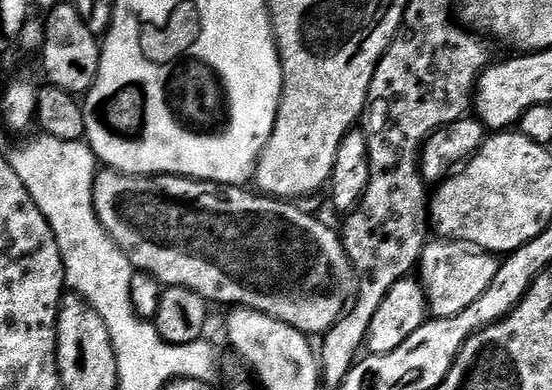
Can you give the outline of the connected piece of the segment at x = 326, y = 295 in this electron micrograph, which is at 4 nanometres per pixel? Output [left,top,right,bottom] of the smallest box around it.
[93,168,353,336]

